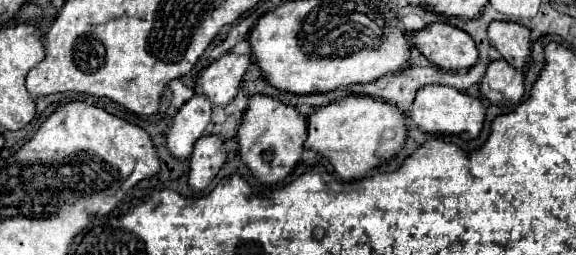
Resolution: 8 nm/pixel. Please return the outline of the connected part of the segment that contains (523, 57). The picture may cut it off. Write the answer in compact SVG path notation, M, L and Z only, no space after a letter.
M494 21L494 25L488 27L488 37L492 47L498 49L512 67L526 69L532 63L532 39L528 27L508 21Z

